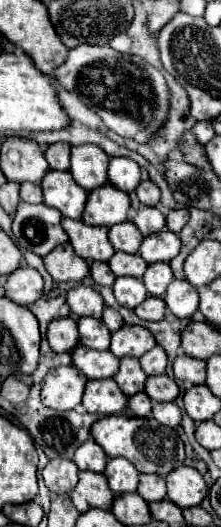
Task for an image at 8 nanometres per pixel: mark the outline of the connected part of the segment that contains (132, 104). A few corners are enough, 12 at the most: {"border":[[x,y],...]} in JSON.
{"border":[[80,45],[60,87],[118,135],[146,141],[166,121],[168,85],[108,45]]}

